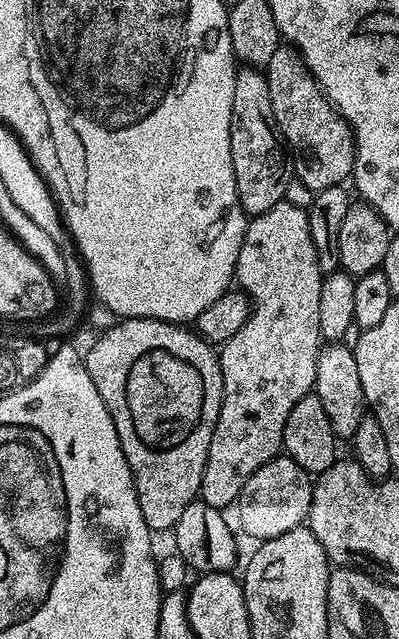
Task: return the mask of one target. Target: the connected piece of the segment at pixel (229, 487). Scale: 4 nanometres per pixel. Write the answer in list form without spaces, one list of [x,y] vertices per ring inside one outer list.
[[[283,199],[245,224],[235,280],[249,297],[253,312],[243,330],[219,348],[223,402],[199,493],[207,506],[225,510],[228,504],[236,505],[247,478],[282,451],[285,423],[295,402],[314,391],[317,356],[323,347],[319,330],[322,279],[306,209]]]

